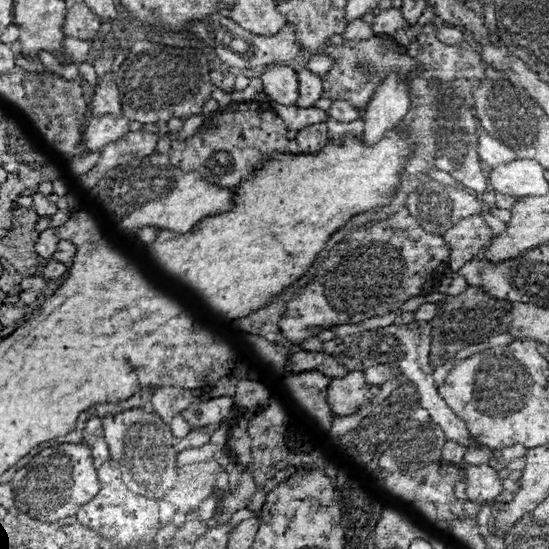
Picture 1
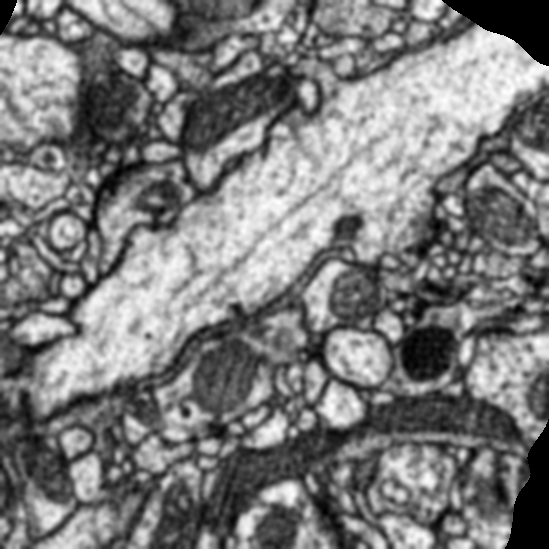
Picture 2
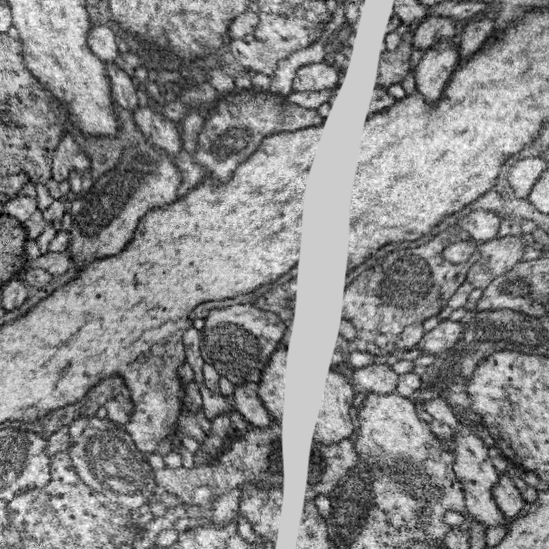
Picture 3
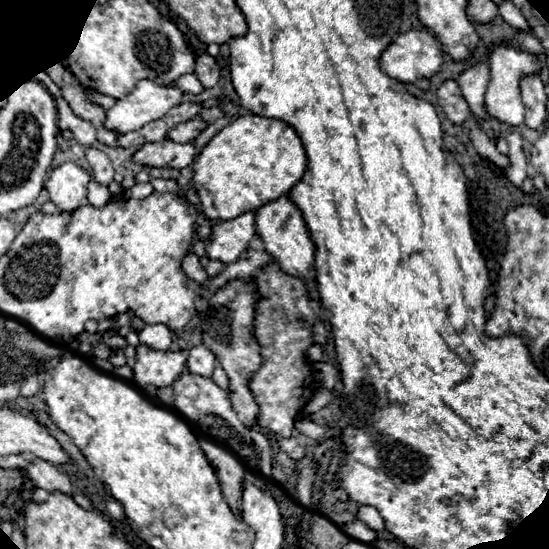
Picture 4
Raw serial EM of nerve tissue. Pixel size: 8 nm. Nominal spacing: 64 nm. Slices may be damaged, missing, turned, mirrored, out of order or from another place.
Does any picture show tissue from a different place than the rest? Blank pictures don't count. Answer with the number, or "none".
4

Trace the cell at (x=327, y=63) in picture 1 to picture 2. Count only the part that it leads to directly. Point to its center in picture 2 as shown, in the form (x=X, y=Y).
(x=47, y=252)

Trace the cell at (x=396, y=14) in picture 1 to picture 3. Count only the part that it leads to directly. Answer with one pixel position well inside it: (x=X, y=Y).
(x=407, y=9)

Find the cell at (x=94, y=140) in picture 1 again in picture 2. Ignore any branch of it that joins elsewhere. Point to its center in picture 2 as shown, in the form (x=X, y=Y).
(x=164, y=82)

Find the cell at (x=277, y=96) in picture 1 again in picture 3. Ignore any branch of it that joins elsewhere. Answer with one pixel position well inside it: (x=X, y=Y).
(x=315, y=77)

